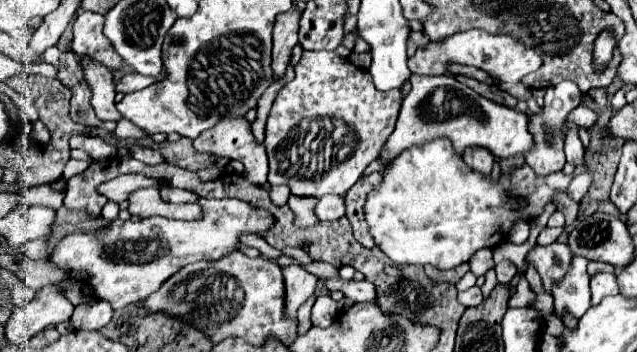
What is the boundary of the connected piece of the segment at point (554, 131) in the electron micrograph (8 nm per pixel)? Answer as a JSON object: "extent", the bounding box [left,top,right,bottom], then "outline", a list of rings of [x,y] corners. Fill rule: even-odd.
{"extent":[525,80,581,176],"outline":[[[563,80],[545,92],[543,112],[529,114],[529,130],[535,136],[535,148],[533,148],[533,152],[525,154],[525,164],[529,164],[533,168],[533,172],[537,172],[539,176],[547,176],[549,172],[559,172],[565,166],[565,154],[563,154],[563,138],[565,136],[561,134],[561,126],[565,124],[565,116],[575,106],[579,106],[579,102],[581,102],[579,86],[573,84],[571,80]]]}

